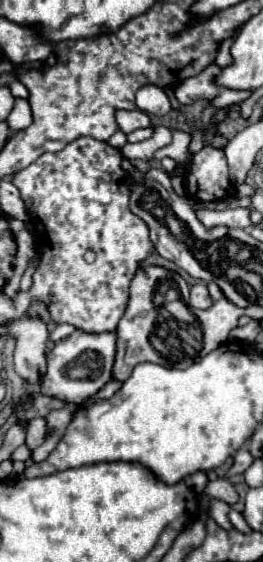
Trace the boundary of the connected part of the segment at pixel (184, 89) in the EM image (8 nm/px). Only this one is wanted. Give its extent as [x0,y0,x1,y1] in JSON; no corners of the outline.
[174,63,220,105]

